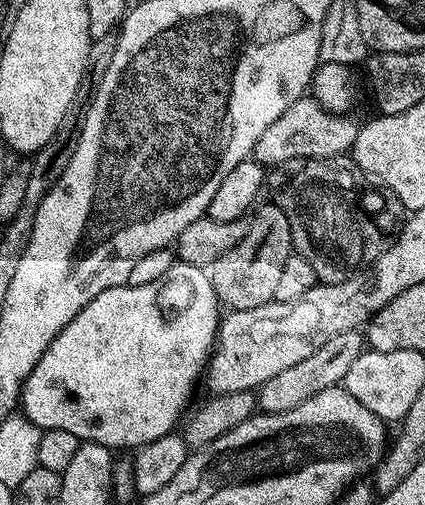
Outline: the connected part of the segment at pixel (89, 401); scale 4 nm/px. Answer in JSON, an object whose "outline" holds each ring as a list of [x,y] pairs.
{"outline":[[[183,261],[174,264],[171,272],[167,272],[167,276],[155,280],[155,284],[143,284],[142,286],[126,284],[107,288],[107,292],[99,292],[99,296],[95,296],[95,300],[91,300],[91,304],[87,304],[73,318],[70,318],[67,328],[63,328],[63,332],[59,332],[59,336],[55,336],[55,340],[51,340],[51,344],[47,348],[47,352],[43,352],[39,364],[31,367],[29,377],[26,378],[25,385],[21,387],[19,399],[20,405],[22,407],[25,405],[24,415],[40,426],[42,431],[66,430],[71,432],[71,436],[86,442],[103,444],[108,450],[114,452],[120,452],[120,450],[129,452],[143,444],[151,444],[151,440],[159,440],[159,436],[174,433],[186,413],[185,405],[188,404],[189,397],[193,394],[193,385],[196,384],[200,374],[202,377],[215,350],[215,343],[219,338],[219,313],[217,314],[217,310],[219,311],[219,303],[211,288],[208,273],[200,266],[188,266]]]}

